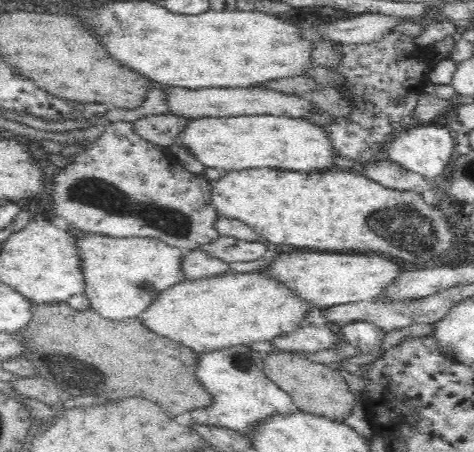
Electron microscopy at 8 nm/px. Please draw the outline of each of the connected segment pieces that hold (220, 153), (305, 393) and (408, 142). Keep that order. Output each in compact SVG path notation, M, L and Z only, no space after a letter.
M272 115L200 117L190 126L175 142L188 149L205 167L220 171L271 167L298 173L324 173L337 170L336 158L342 157L327 127L306 119Z
M274 352L265 358L267 375L283 388L303 413L344 423L358 406L359 397L350 390L348 382L340 374L340 367L316 364L299 352Z
M436 124L422 125L402 131L390 143L387 152L389 158L406 167L406 169L421 174L430 180L440 181L448 173L448 165L454 156L456 143L451 129Z

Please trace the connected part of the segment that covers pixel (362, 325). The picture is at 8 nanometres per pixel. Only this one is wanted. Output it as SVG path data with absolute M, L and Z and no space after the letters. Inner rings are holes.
M354 321L339 327L339 330L346 342L358 349L359 354L370 356L376 352L378 358L386 352L382 346L387 332L371 322Z

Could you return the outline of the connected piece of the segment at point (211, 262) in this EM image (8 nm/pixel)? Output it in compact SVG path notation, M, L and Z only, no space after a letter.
M204 249L186 253L183 258L183 269L190 280L232 272L230 262L218 258Z

